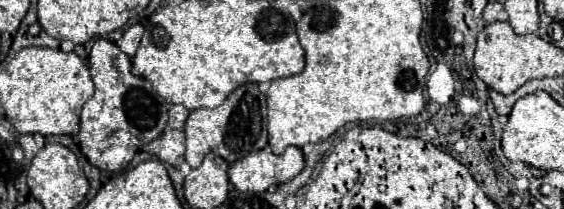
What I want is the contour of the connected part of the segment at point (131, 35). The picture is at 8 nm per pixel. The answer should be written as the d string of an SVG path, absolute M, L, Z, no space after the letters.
M140 23L127 26L125 32L123 32L123 36L121 36L121 40L119 40L119 48L127 56L135 56L144 32L145 27Z

